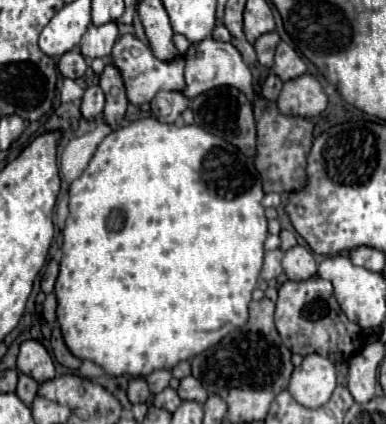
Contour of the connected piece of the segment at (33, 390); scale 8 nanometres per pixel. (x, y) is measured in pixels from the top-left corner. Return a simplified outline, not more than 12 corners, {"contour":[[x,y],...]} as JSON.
{"contour":[[19,375],[17,395],[25,405],[33,403],[39,383]]}

